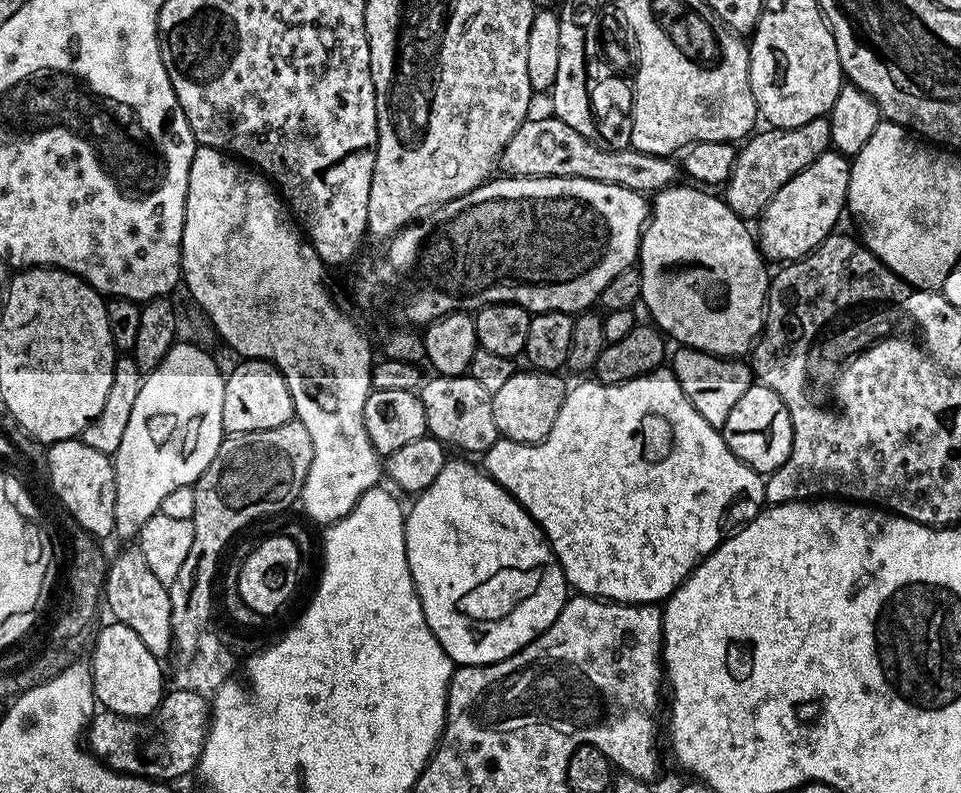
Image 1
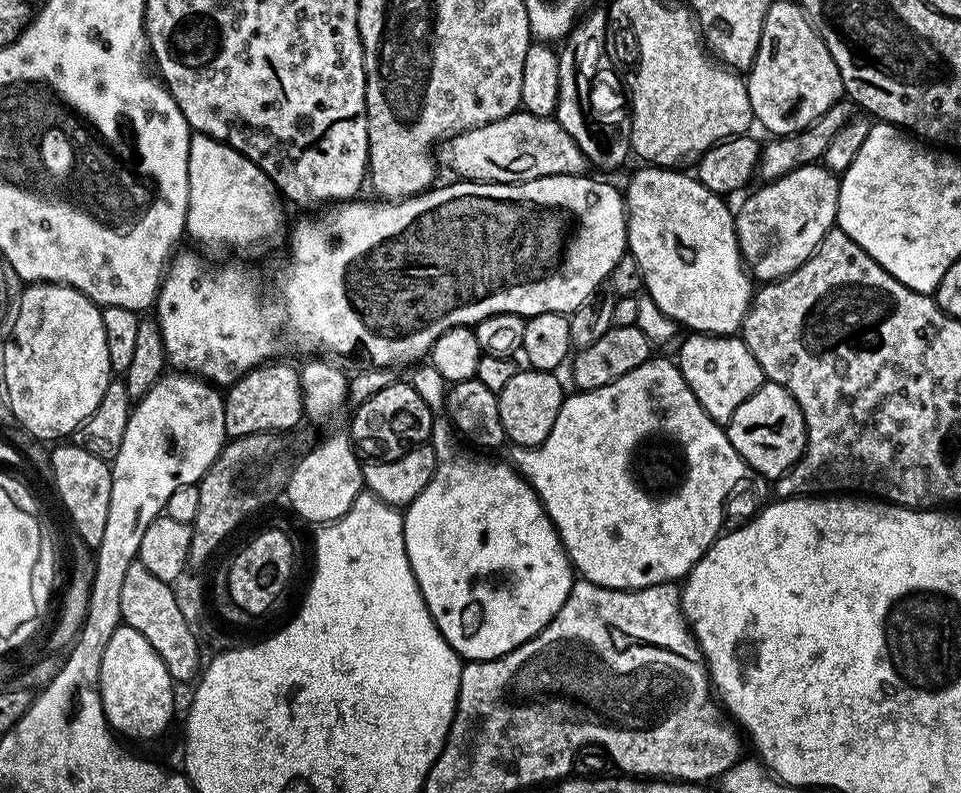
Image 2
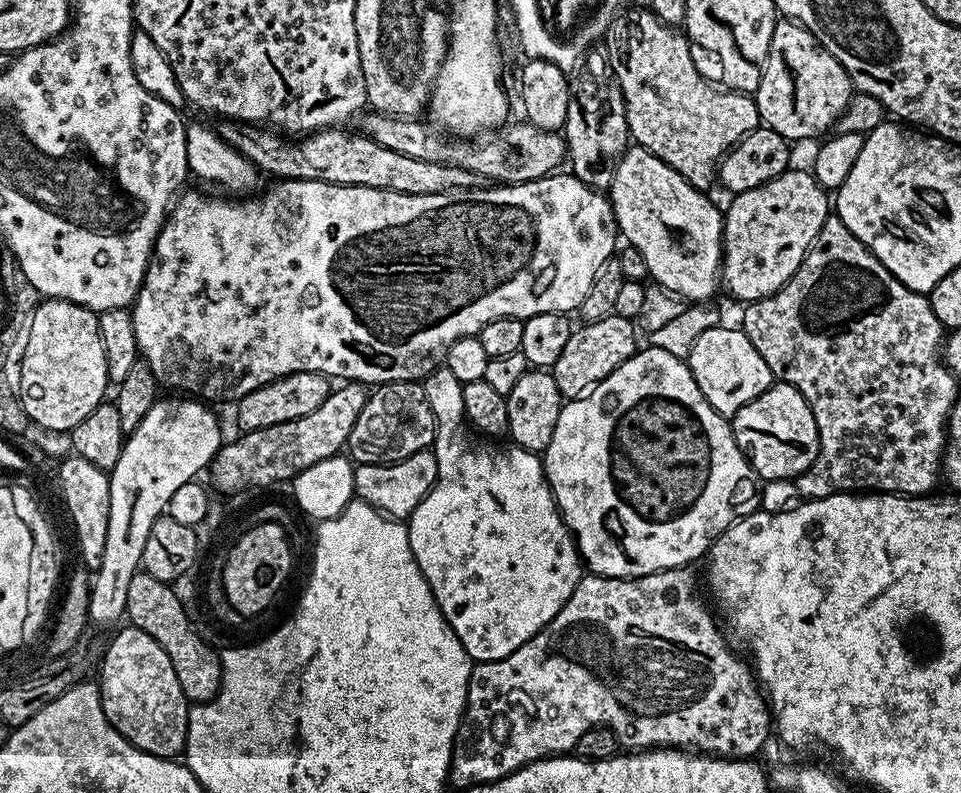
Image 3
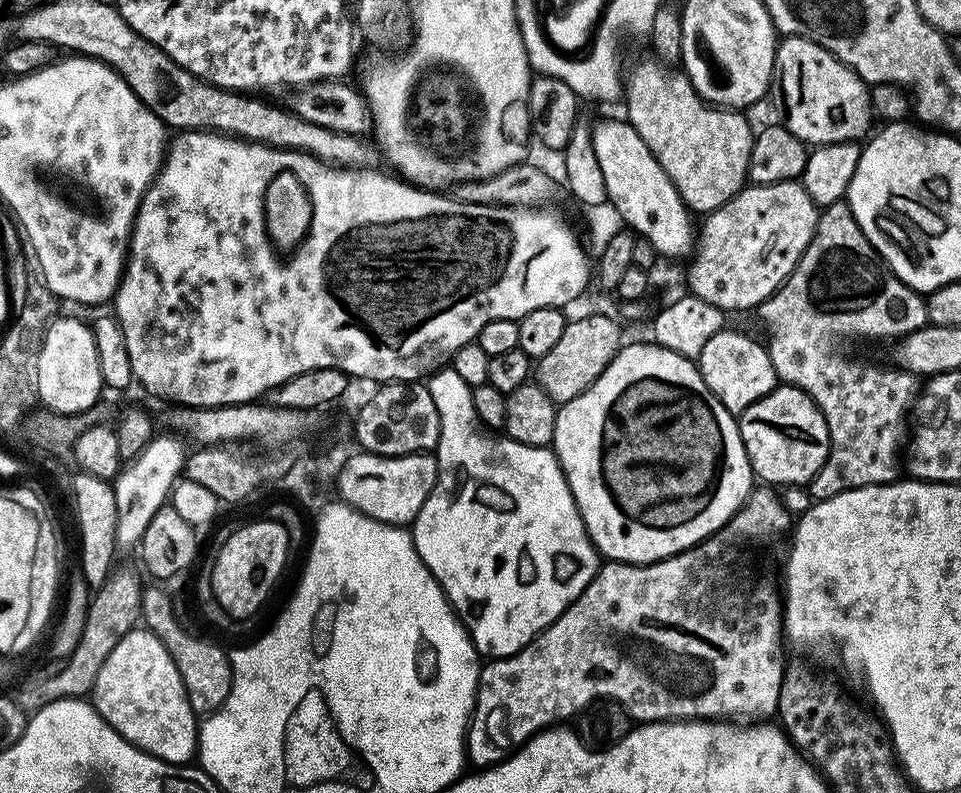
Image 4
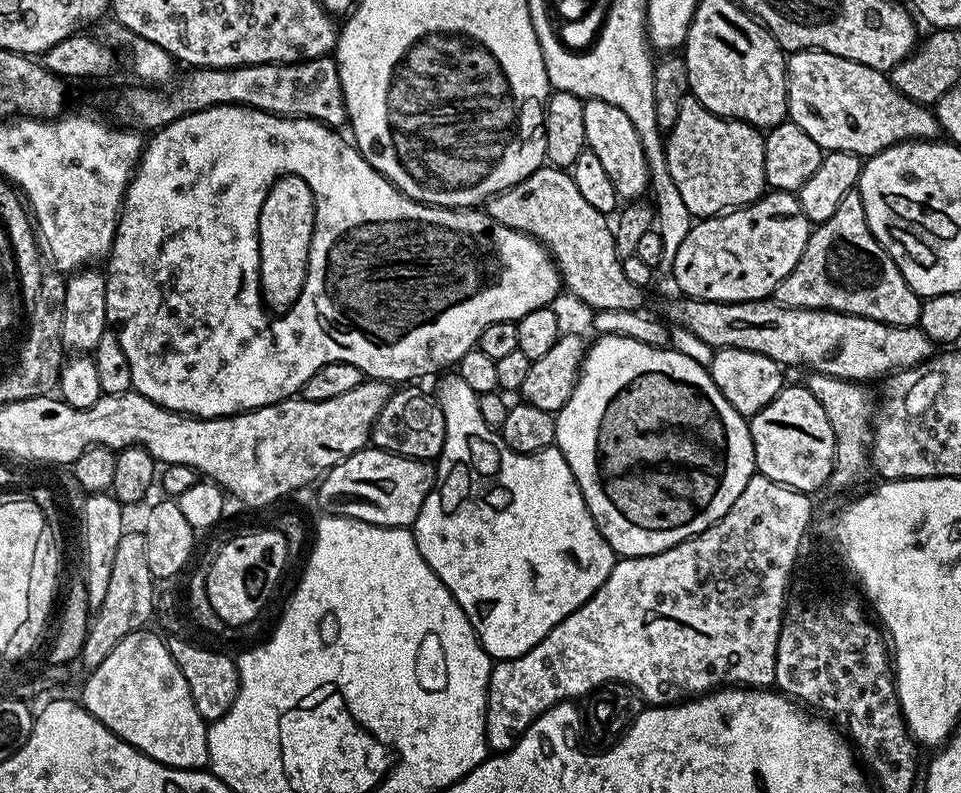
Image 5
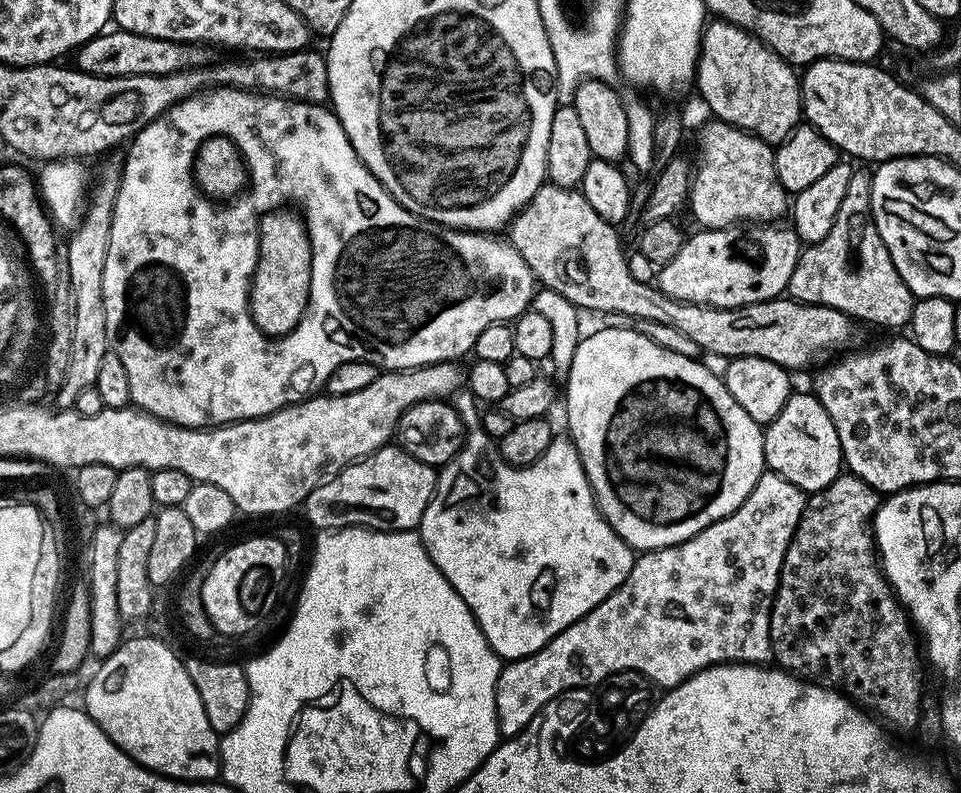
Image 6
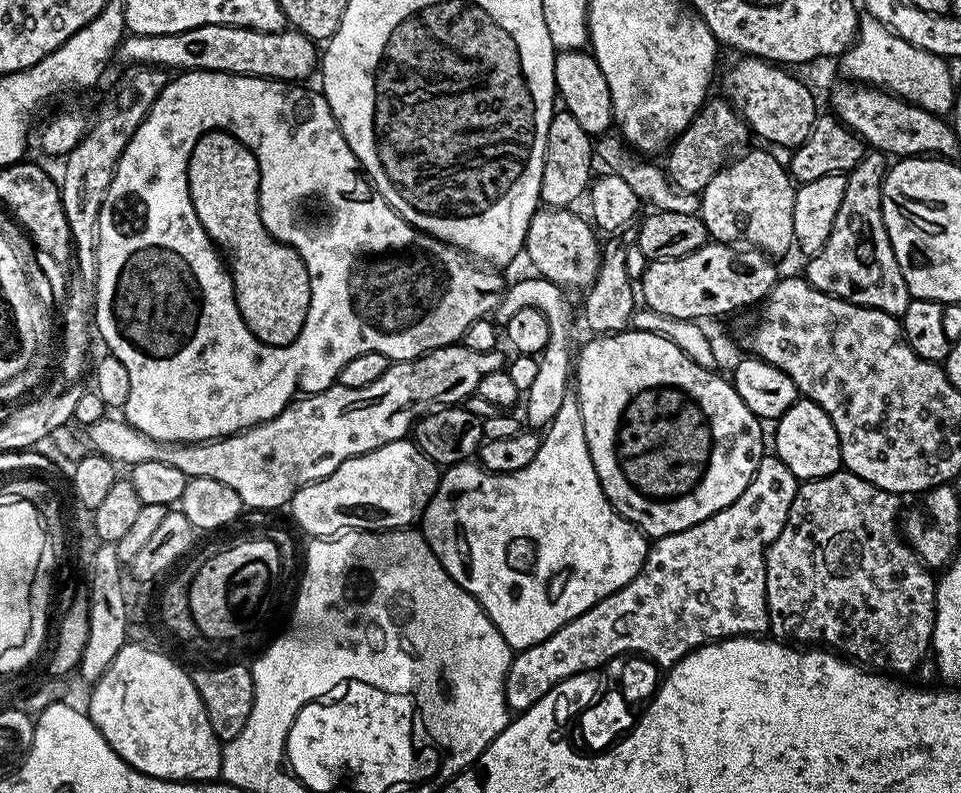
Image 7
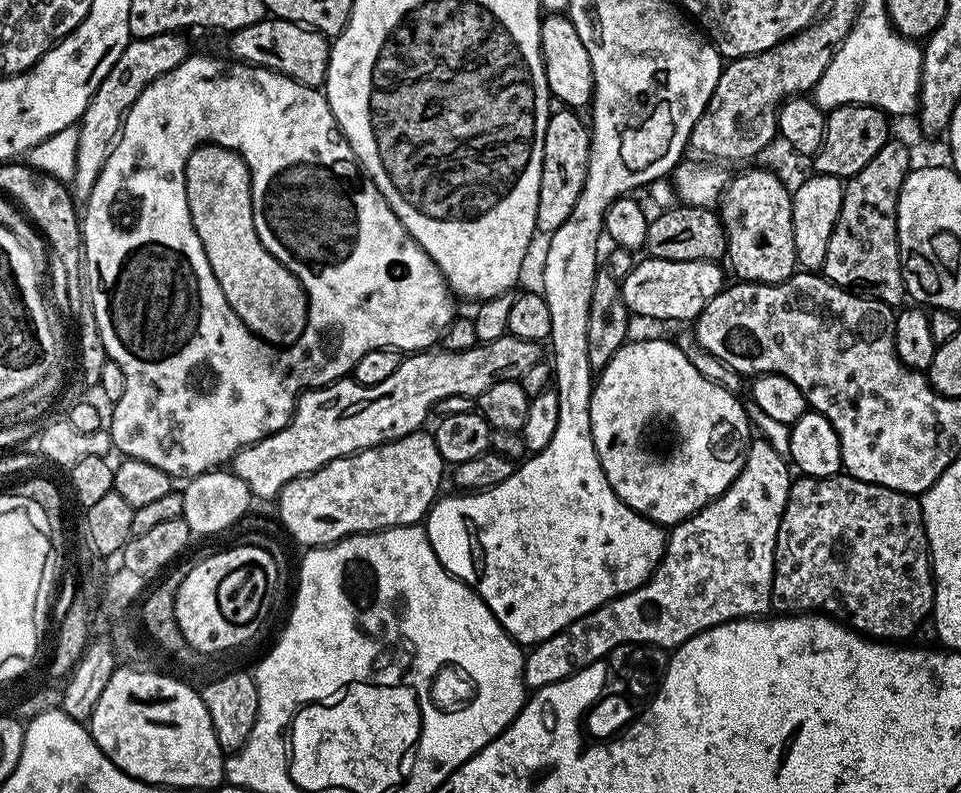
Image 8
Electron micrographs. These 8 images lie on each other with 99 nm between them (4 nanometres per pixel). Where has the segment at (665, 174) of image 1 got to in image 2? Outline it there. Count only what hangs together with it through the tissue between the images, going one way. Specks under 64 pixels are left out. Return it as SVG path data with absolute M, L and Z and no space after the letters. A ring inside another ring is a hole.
M523 110L510 113L498 122L471 128L456 136L449 136L438 148L438 160L462 180L476 180L479 184L521 184L547 176L578 176L589 167L578 142L552 116L535 116Z

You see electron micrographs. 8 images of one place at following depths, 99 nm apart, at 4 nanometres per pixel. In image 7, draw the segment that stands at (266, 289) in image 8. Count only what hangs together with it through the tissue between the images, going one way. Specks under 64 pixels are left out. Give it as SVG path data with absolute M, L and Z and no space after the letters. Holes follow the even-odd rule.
M220 129L205 132L191 150L187 160L187 188L191 205L213 245L226 257L226 267L232 278L236 305L246 326L263 344L290 344L298 338L310 310L310 274L289 244L275 240L266 230L258 204L259 166L251 148Z

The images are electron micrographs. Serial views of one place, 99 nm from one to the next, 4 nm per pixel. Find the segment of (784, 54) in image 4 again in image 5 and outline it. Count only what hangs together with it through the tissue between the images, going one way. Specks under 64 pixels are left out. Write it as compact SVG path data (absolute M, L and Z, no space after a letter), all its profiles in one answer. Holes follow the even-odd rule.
M793 52L787 57L787 119L802 126L829 152L852 152L867 158L907 140L935 140L941 135L931 107L906 98L885 73L829 52Z

